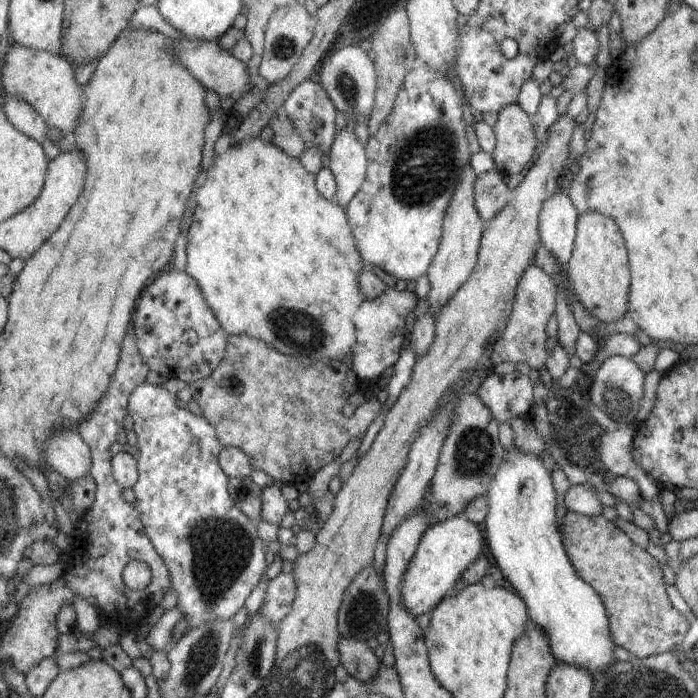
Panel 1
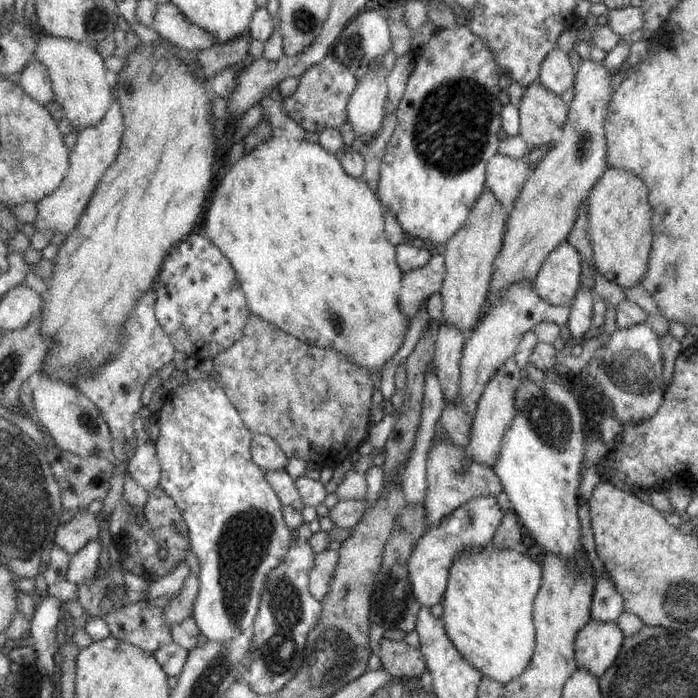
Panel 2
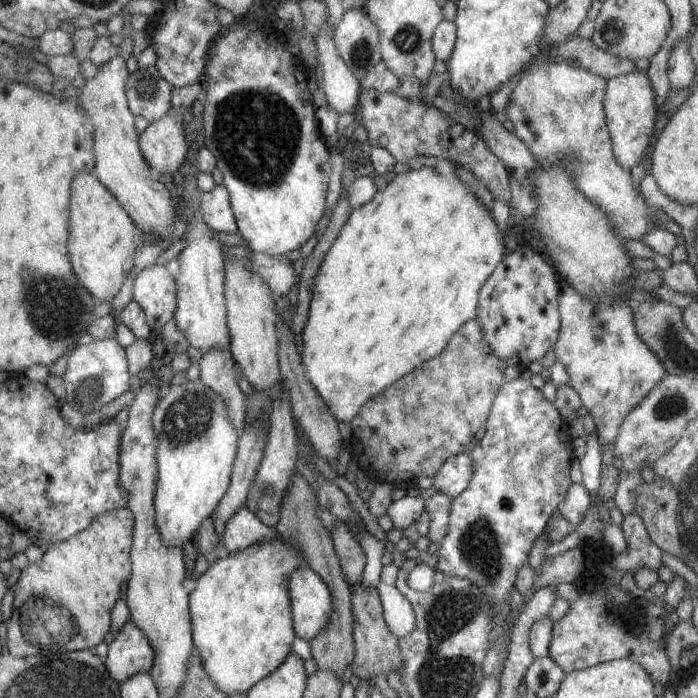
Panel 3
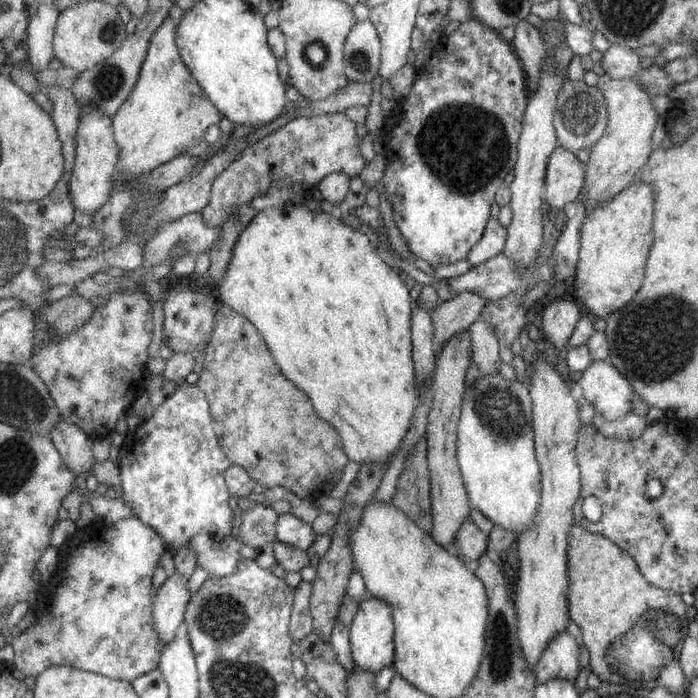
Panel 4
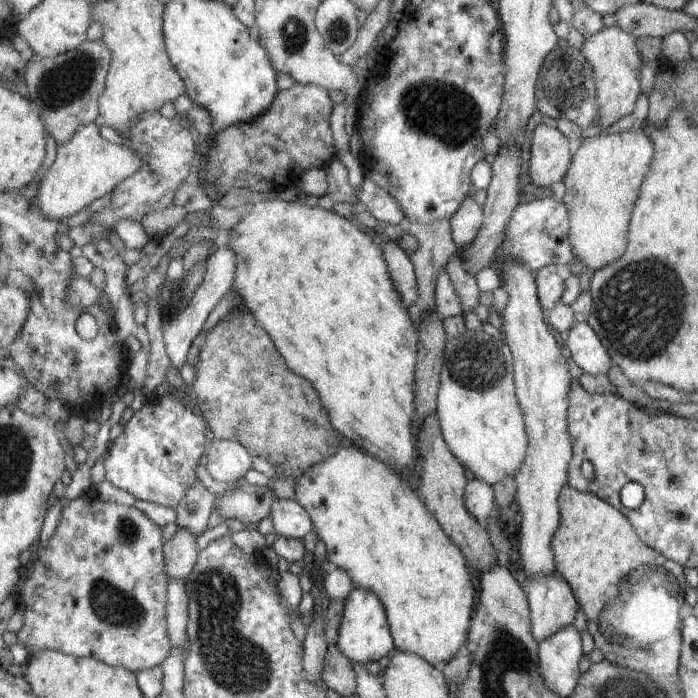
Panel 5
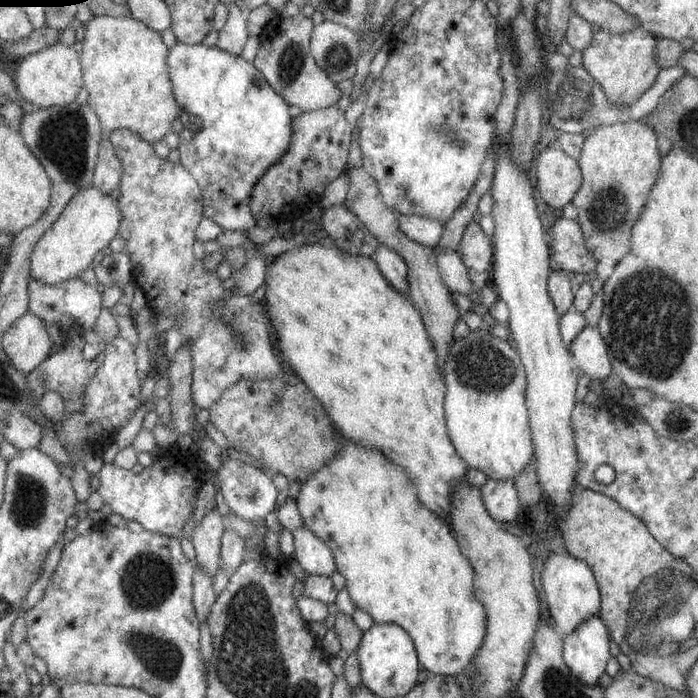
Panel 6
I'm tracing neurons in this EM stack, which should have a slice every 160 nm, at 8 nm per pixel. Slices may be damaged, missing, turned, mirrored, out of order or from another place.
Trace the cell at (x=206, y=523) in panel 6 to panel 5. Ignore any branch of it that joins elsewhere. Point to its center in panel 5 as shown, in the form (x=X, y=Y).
(x=182, y=554)

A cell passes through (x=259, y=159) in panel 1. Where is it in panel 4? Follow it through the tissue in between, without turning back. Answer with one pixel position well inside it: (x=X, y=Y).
(x=340, y=321)

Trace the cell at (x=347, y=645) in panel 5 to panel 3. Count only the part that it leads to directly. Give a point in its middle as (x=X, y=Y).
(x=308, y=597)

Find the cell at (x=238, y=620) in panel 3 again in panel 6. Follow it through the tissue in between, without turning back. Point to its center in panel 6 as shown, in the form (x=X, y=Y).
(x=400, y=562)

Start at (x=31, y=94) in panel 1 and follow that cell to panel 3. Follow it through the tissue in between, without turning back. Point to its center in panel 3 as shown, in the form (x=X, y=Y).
(x=628, y=103)

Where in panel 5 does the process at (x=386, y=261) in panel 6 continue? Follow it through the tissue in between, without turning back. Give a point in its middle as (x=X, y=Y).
(x=403, y=271)

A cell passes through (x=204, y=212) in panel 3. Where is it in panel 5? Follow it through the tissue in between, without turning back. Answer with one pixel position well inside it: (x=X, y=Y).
(x=467, y=223)

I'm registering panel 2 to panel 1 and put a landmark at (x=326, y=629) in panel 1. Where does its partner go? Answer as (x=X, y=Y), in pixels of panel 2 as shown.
(x=354, y=607)

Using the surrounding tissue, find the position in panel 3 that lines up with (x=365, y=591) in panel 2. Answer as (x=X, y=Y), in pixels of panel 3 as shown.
(x=359, y=613)

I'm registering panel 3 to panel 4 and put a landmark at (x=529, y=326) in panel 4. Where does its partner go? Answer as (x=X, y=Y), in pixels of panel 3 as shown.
(x=180, y=299)

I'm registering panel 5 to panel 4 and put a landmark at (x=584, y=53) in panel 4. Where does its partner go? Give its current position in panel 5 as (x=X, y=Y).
(x=561, y=24)

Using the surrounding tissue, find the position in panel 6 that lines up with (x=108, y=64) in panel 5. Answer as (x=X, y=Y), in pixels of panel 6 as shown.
(x=109, y=107)

